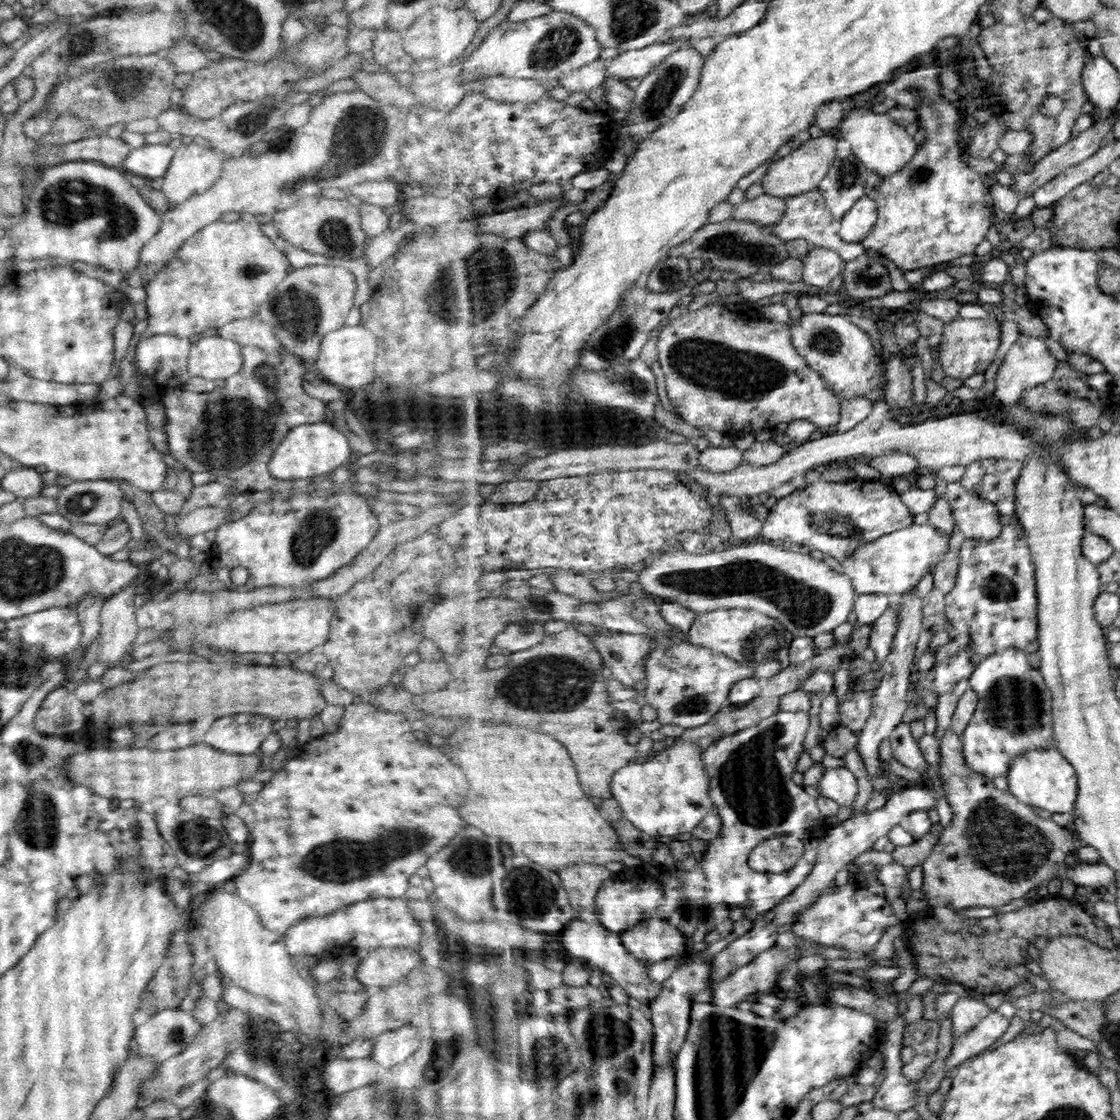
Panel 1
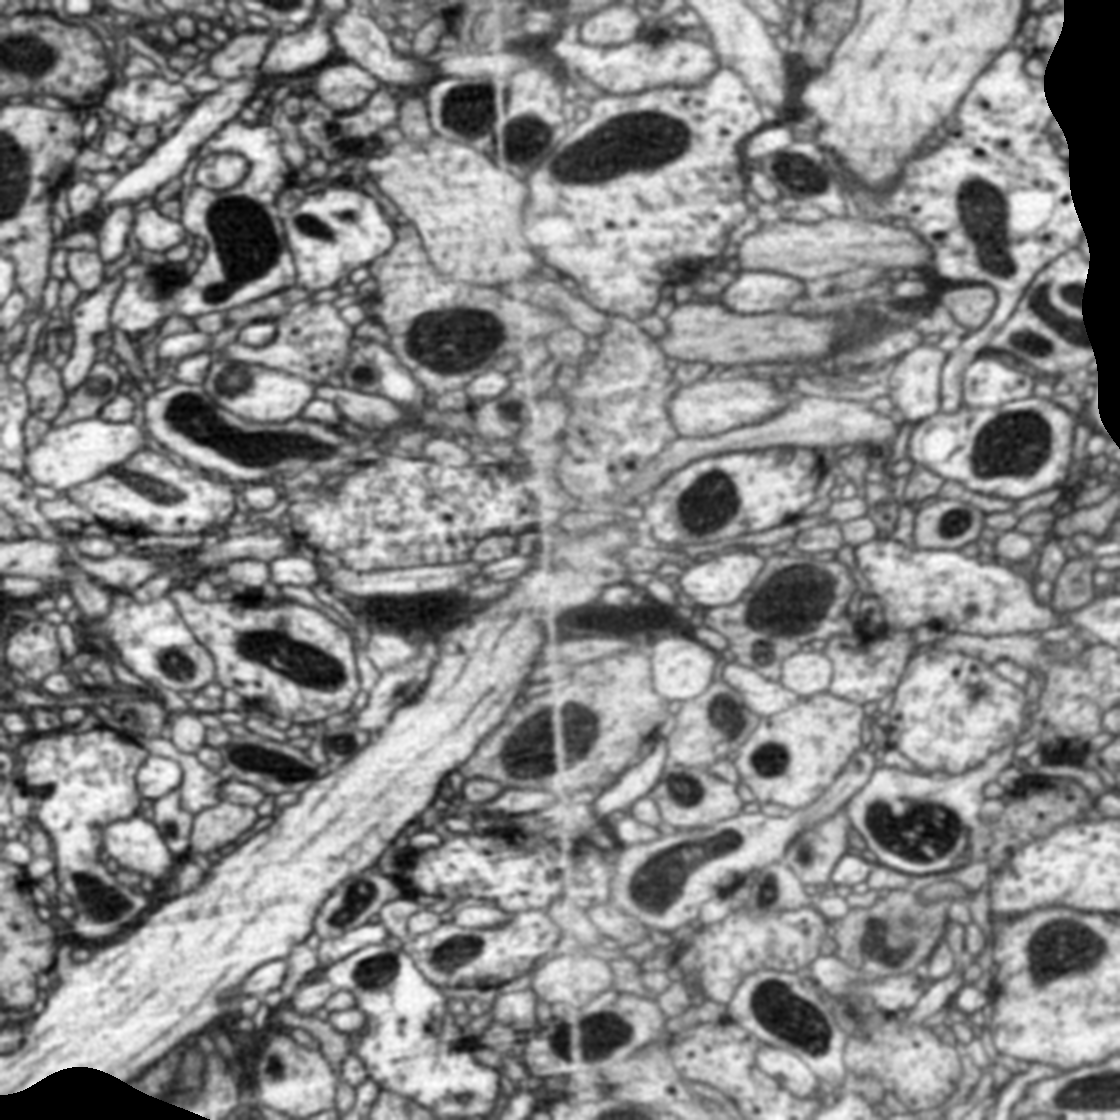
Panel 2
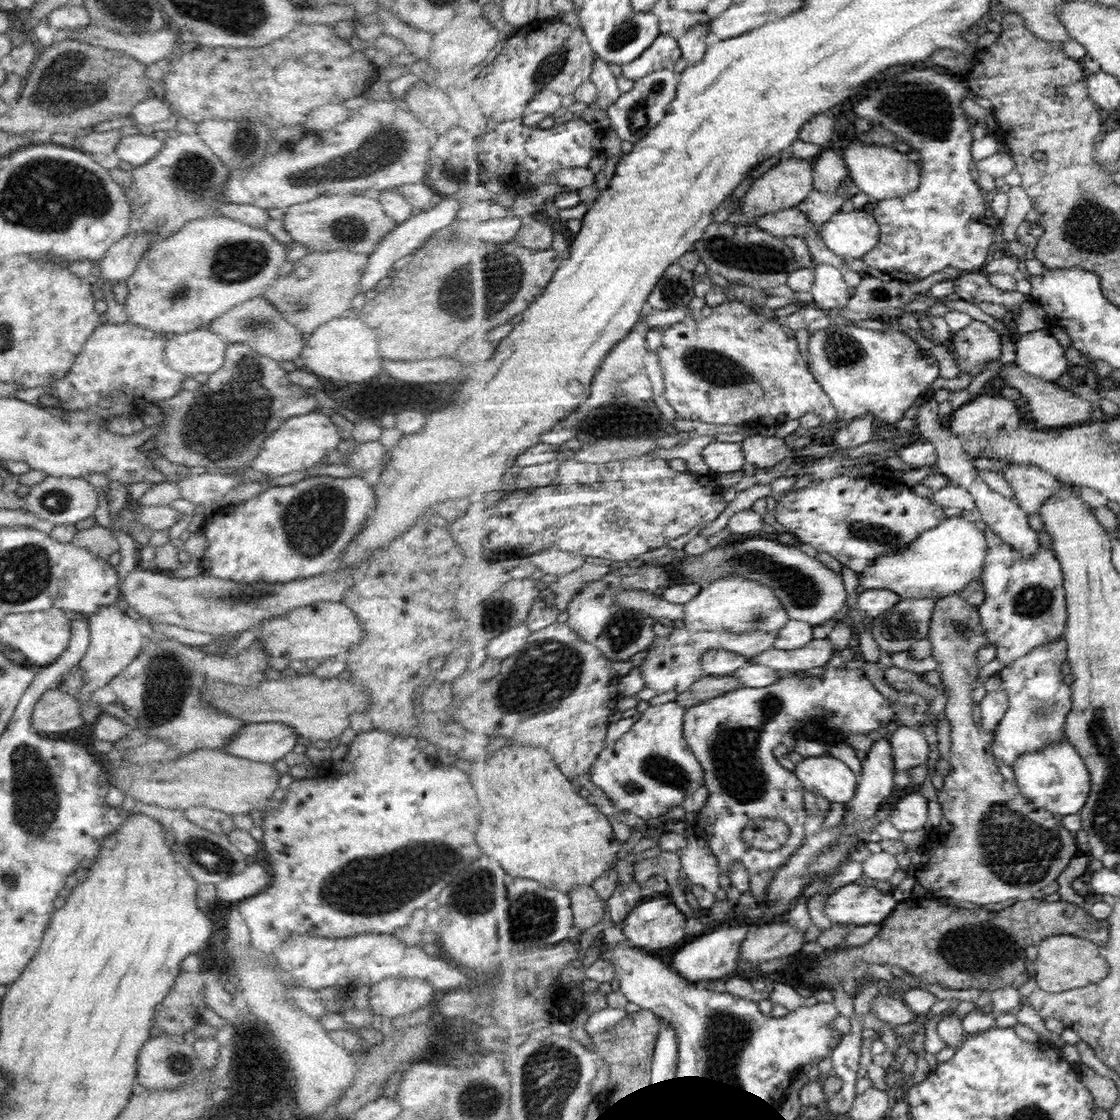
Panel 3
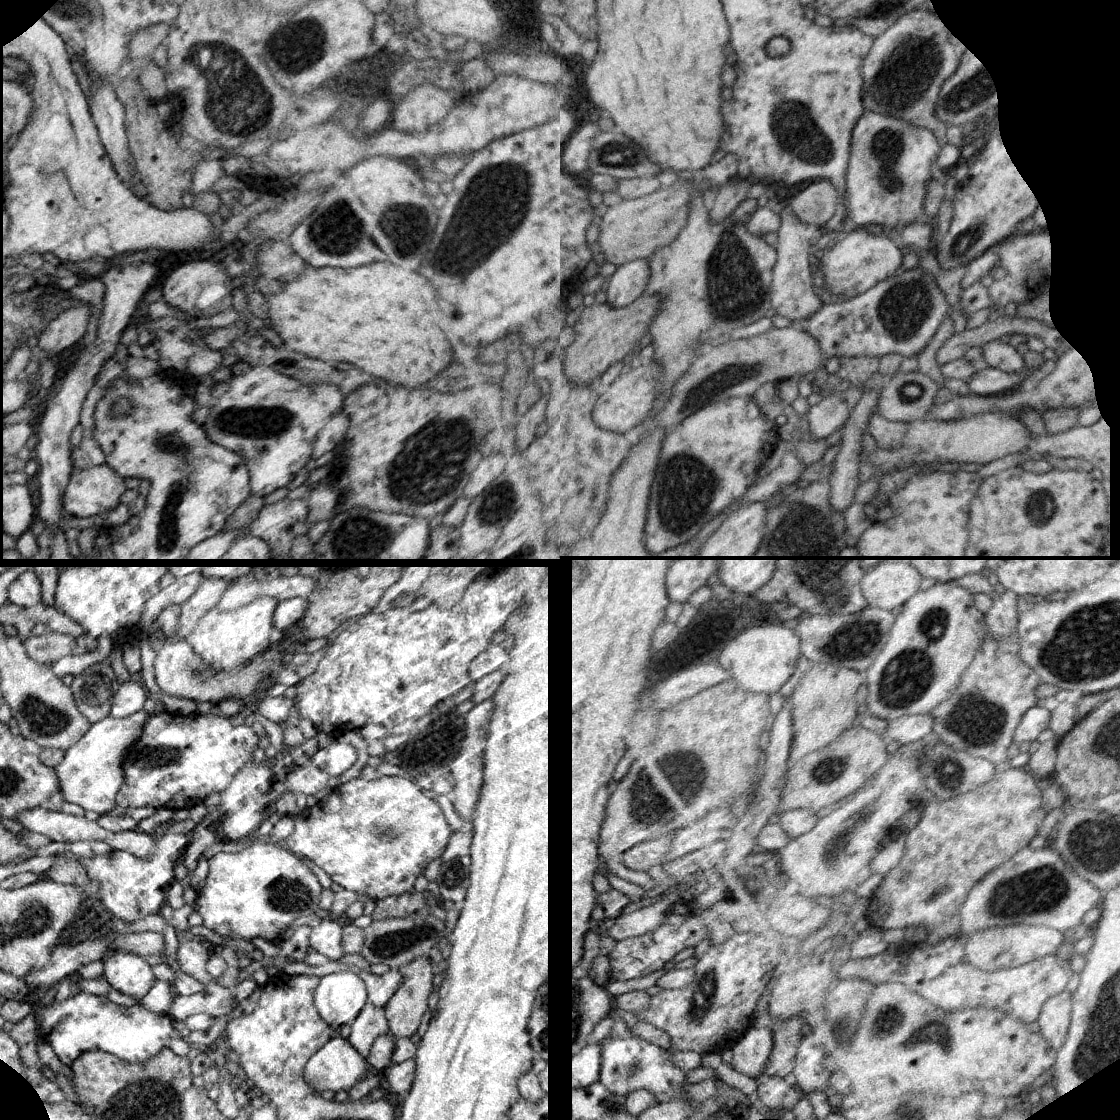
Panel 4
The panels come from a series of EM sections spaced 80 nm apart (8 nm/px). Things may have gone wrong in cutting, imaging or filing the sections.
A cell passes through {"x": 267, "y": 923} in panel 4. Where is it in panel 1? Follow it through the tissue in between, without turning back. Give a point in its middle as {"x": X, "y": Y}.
{"x": 849, "y": 359}

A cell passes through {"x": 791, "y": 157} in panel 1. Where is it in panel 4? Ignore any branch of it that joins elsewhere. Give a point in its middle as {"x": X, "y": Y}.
{"x": 402, "y": 1012}

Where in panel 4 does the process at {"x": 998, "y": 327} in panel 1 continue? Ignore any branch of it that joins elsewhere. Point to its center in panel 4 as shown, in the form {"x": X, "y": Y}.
{"x": 191, "y": 952}

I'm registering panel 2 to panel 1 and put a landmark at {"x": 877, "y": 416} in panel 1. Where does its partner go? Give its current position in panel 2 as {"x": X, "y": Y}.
{"x": 124, "y": 590}

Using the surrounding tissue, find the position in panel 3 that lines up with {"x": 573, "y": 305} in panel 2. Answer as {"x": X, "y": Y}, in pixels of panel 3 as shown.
{"x": 428, "y": 734}

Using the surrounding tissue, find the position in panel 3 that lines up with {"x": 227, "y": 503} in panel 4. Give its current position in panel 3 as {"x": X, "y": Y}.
{"x": 712, "y": 706}

